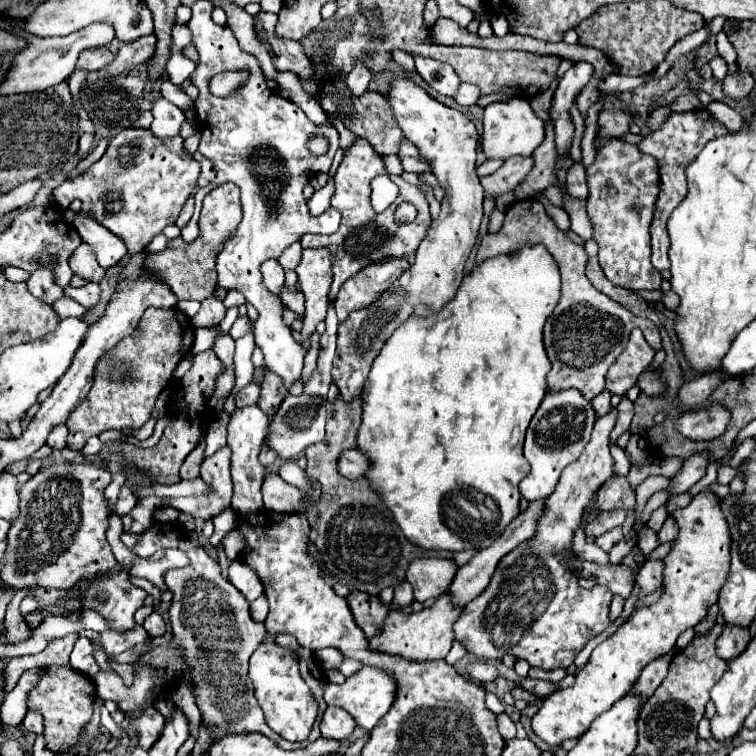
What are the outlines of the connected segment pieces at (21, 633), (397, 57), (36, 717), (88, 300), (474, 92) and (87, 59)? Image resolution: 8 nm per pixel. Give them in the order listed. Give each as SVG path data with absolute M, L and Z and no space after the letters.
M23 588L23 590L17 590L9 608L7 608L7 614L5 614L5 624L7 624L7 642L21 642L21 640L27 640L31 638L31 630L29 626L25 624L25 620L21 618L19 614L19 604L21 600L25 598L25 594L29 592L31 588Z
M394 48L392 58L404 69L405 72L414 70L414 58L408 53Z
M28 710L25 714L23 725L27 731L35 735L43 735L44 726L42 716L38 711Z
M89 282L87 286L81 286L81 288L67 286L65 292L67 292L69 298L77 300L77 302L83 304L85 308L93 308L93 306L97 306L99 300L101 300L101 288L99 288L99 284L95 284L95 282Z
M461 83L457 94L455 94L455 102L461 106L475 106L477 98L480 97L480 90L477 86Z
M91 48L81 52L79 60L77 60L77 68L85 68L85 70L101 70L109 64L109 48Z

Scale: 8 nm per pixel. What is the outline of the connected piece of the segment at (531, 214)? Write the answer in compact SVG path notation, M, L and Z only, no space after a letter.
M535 198L519 200L507 208L501 230L495 234L487 234L481 240L477 262L483 262L485 258L491 258L497 254L511 254L519 250L523 244L545 244L545 248L553 254L561 270L561 300L543 330L545 350L553 364L551 372L547 374L547 386L549 390L577 388L579 392L583 392L587 400L591 400L605 390L607 370L615 364L617 356L625 350L631 330L641 326L645 320L637 318L619 302L599 292L587 280L585 266L589 256L585 248L583 245L571 242L567 234L555 226L553 218L545 212L543 204L537 202Z

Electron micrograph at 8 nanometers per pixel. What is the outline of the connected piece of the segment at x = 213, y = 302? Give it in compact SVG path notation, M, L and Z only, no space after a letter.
M211 296L209 300L201 302L201 310L197 312L195 318L191 318L191 322L195 328L211 328L211 326L217 326L225 318L225 312L227 308L223 306L223 302Z

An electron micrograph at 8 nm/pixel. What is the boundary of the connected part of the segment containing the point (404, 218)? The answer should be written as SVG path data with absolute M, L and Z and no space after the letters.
M403 202L399 208L397 208L397 222L409 222L417 216L417 210L413 208L413 204L409 202Z

